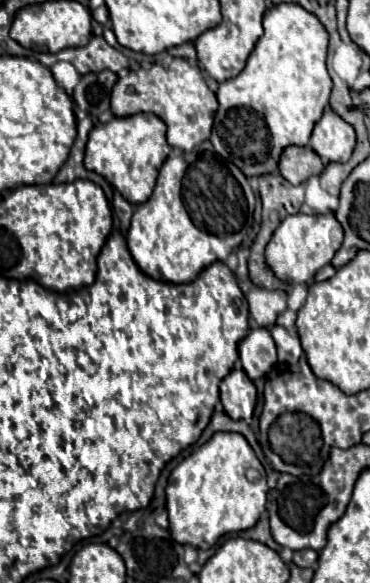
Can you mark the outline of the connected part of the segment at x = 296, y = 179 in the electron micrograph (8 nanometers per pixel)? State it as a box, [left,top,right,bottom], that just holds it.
[279,146,325,184]

